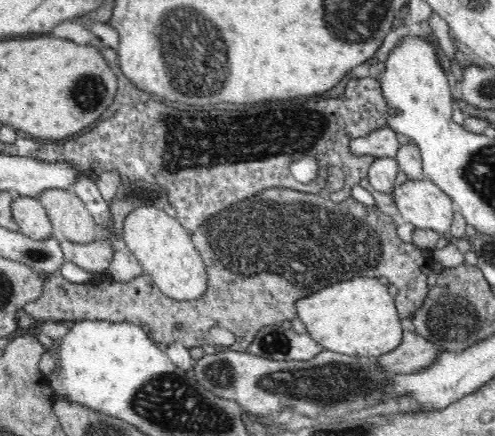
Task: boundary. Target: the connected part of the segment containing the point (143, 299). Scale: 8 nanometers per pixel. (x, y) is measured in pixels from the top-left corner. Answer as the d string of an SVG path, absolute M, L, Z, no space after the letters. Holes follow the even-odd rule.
M269 188L269 190L263 190L263 192L259 192L257 196L251 196L251 198L247 198L247 200L243 200L243 202L239 202L233 210L223 210L223 212L219 212L219 214L215 214L215 216L211 216L205 224L201 224L193 234L191 234L191 238L193 238L193 244L195 244L195 248L197 248L197 252L201 254L201 260L205 262L205 270L207 270L207 292L205 292L205 296L203 298L199 298L199 300L193 300L193 302L179 302L179 300L171 300L169 296L165 296L159 288L157 288L157 284L153 282L153 278L151 276L147 276L147 274L141 274L141 276L137 276L135 280L131 280L131 282L125 282L125 284L121 284L121 282L113 282L113 284L101 284L99 288L97 286L81 286L81 284L69 284L61 274L59 276L53 276L53 280L51 282L43 282L43 294L37 298L37 300L33 300L33 302L29 302L29 306L27 308L23 308L27 314L31 314L35 320L39 320L39 322L49 322L49 320L53 320L53 322L71 322L71 320L107 320L107 322L131 322L131 324L137 324L139 328L143 328L145 324L151 328L151 340L155 342L155 344L159 344L159 346L169 346L169 344L183 344L185 348L203 348L205 344L211 344L209 342L209 330L213 328L213 326L219 326L219 328L229 328L233 334L235 334L235 338L237 338L237 342L233 344L233 346L229 346L229 348L221 348L223 352L227 350L239 350L239 352L247 352L249 350L249 346L251 346L251 342L255 340L255 336L257 336L257 332L261 330L261 326L265 328L265 326L281 326L281 324L285 324L285 326L289 326L289 320L293 320L293 318L297 318L295 316L295 302L297 300L301 300L303 296L299 296L299 292L307 292L307 288L315 288L315 284L317 284L317 288L323 288L325 284L331 284L331 282L339 282L339 280L351 280L351 276L367 276L367 278L379 278L379 276L383 276L383 278L389 278L393 284L395 284L395 288L399 290L399 294L395 296L395 304L397 304L397 308L399 308L399 312L401 312L401 318L405 320L405 322L413 322L415 320L415 314L417 314L417 310L425 304L425 298L429 296L429 286L427 286L427 276L433 272L431 270L431 266L433 266L433 256L431 256L431 252L421 252L415 244L413 246L405 246L405 244L401 244L401 240L399 240L399 236L397 236L397 226L393 224L393 220L389 218L389 216L385 216L379 208L367 208L367 206L363 206L363 204L359 204L355 198L351 198L351 200L347 200L345 204L333 204L329 198L325 198L325 196L319 196L319 194L307 194L307 192L299 192L299 190L291 190L291 188ZM379 268L383 268L383 270L393 270L393 274L391 274L391 270L389 272L385 272L385 274L379 274ZM177 324L183 324L185 328L187 328L187 332L177 332L175 330L175 326Z

